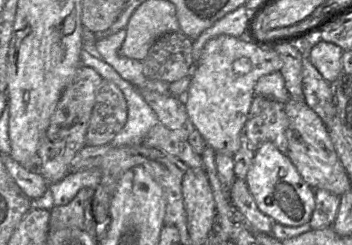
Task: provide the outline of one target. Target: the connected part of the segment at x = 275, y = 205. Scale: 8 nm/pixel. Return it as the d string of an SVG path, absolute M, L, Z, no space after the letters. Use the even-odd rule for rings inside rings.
M264 142L256 149L245 181L258 209L273 222L298 227L311 220L315 208L315 190L302 179L287 155L281 153L273 143ZM267 197L270 198L270 204L265 202Z

